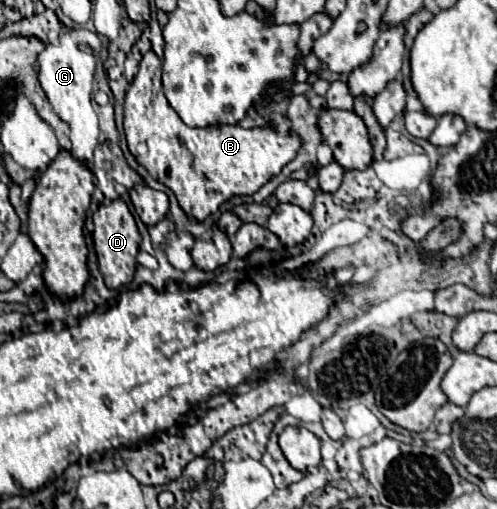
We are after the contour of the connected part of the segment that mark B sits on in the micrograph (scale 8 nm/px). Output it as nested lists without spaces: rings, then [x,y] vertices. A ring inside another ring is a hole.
[[[146,52],[140,62],[138,74],[134,76],[134,80],[126,92],[124,134],[126,134],[128,148],[134,154],[134,158],[138,160],[138,164],[142,164],[158,182],[162,182],[164,186],[168,186],[174,192],[180,208],[194,222],[202,222],[204,218],[208,218],[212,212],[216,212],[220,208],[220,204],[224,204],[232,196],[252,196],[272,176],[280,174],[280,168],[284,168],[290,160],[294,160],[294,156],[302,144],[300,138],[290,132],[278,134],[278,130],[272,126],[254,128],[254,130],[246,130],[238,124],[214,124],[214,126],[206,126],[206,128],[186,126],[180,120],[180,116],[172,110],[172,106],[168,104],[168,100],[162,92],[160,74],[162,74],[160,58],[154,52]]]

